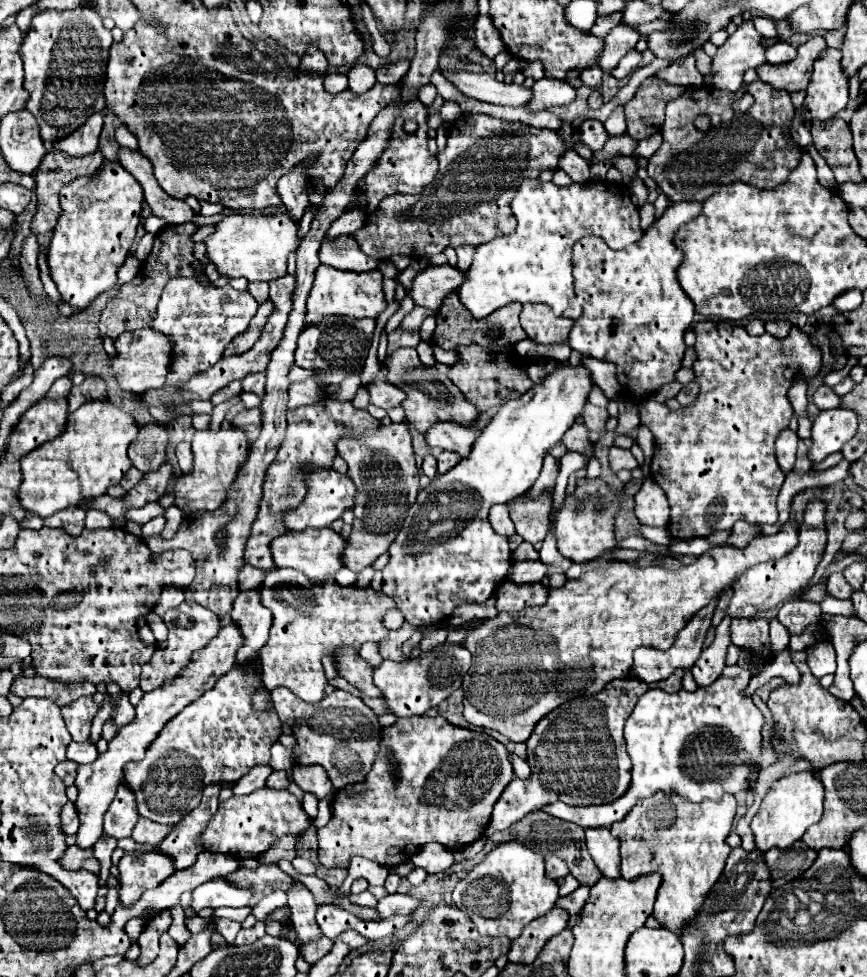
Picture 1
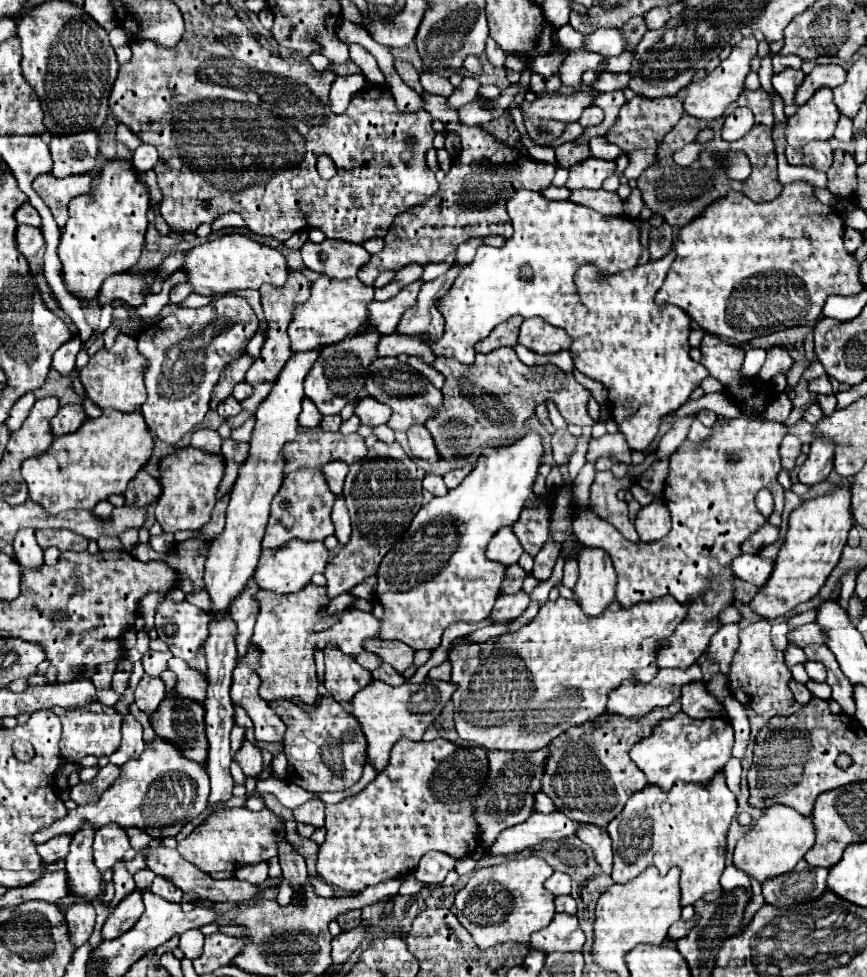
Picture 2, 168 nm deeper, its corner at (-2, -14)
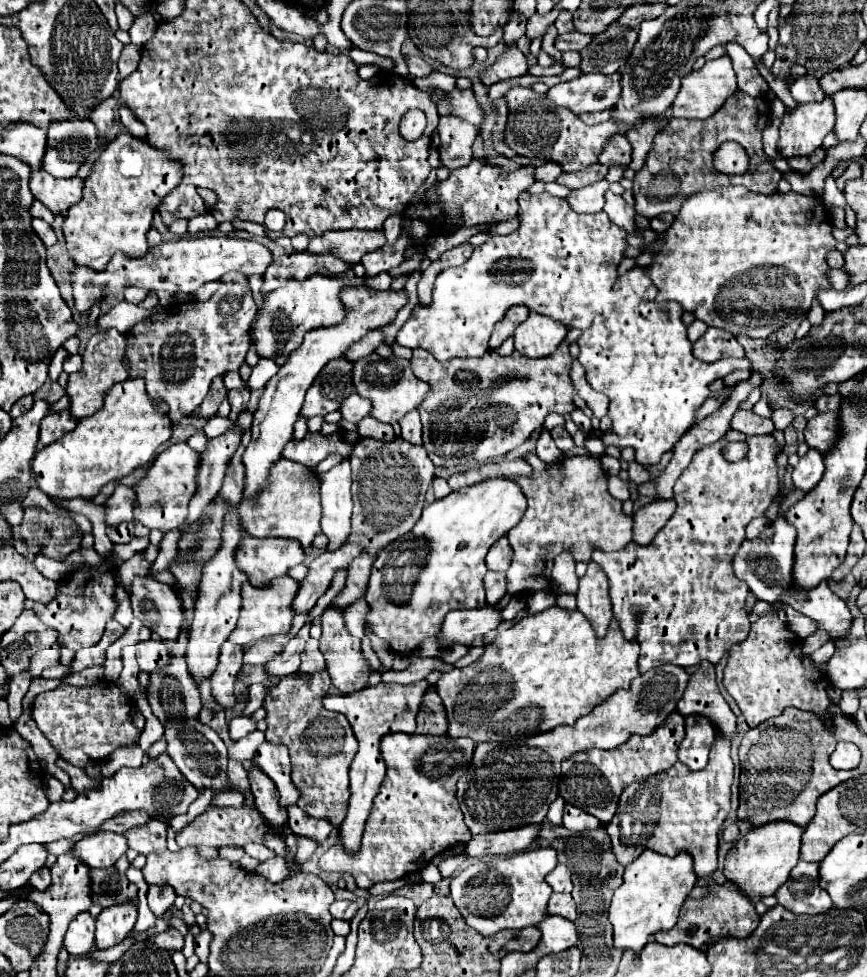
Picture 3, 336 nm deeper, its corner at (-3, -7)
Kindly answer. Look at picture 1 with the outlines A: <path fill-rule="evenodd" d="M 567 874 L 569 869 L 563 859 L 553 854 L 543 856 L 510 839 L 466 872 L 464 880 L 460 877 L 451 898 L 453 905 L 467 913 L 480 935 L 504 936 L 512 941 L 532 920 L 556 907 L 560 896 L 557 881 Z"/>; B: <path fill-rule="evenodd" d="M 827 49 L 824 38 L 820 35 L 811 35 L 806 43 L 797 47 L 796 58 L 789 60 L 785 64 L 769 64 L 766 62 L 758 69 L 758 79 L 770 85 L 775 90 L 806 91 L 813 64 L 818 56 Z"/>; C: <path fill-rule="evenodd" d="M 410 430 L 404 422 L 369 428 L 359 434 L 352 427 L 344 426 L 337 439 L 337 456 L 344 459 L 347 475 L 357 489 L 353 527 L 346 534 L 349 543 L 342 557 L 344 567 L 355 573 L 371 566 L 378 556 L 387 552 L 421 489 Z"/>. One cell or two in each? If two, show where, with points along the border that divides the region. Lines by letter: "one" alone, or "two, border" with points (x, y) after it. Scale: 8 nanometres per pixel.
A: two, border (544, 856), (544, 872), (556, 881)
B: one
C: one

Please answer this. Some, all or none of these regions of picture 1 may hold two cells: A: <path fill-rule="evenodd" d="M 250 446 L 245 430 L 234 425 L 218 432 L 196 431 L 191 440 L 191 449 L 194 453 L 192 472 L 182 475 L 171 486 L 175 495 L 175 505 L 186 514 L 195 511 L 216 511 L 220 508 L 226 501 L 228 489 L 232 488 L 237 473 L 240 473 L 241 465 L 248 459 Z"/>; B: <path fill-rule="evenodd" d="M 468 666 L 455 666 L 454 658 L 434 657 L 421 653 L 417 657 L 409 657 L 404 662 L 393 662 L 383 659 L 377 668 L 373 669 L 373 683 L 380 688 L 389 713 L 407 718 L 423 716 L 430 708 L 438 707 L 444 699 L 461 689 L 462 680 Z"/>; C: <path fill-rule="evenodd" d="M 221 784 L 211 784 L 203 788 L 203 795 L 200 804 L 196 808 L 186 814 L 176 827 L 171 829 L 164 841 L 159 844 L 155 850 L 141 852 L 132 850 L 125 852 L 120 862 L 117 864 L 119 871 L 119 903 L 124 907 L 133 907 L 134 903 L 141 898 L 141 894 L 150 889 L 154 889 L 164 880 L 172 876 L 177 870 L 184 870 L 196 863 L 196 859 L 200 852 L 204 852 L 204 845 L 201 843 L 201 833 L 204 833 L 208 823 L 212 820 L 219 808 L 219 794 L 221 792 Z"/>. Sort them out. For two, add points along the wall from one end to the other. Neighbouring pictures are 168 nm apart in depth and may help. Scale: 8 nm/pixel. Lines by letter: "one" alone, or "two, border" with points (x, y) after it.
A: one
B: one
C: two, border (159, 847), (161, 851), (172, 858), (175, 870)

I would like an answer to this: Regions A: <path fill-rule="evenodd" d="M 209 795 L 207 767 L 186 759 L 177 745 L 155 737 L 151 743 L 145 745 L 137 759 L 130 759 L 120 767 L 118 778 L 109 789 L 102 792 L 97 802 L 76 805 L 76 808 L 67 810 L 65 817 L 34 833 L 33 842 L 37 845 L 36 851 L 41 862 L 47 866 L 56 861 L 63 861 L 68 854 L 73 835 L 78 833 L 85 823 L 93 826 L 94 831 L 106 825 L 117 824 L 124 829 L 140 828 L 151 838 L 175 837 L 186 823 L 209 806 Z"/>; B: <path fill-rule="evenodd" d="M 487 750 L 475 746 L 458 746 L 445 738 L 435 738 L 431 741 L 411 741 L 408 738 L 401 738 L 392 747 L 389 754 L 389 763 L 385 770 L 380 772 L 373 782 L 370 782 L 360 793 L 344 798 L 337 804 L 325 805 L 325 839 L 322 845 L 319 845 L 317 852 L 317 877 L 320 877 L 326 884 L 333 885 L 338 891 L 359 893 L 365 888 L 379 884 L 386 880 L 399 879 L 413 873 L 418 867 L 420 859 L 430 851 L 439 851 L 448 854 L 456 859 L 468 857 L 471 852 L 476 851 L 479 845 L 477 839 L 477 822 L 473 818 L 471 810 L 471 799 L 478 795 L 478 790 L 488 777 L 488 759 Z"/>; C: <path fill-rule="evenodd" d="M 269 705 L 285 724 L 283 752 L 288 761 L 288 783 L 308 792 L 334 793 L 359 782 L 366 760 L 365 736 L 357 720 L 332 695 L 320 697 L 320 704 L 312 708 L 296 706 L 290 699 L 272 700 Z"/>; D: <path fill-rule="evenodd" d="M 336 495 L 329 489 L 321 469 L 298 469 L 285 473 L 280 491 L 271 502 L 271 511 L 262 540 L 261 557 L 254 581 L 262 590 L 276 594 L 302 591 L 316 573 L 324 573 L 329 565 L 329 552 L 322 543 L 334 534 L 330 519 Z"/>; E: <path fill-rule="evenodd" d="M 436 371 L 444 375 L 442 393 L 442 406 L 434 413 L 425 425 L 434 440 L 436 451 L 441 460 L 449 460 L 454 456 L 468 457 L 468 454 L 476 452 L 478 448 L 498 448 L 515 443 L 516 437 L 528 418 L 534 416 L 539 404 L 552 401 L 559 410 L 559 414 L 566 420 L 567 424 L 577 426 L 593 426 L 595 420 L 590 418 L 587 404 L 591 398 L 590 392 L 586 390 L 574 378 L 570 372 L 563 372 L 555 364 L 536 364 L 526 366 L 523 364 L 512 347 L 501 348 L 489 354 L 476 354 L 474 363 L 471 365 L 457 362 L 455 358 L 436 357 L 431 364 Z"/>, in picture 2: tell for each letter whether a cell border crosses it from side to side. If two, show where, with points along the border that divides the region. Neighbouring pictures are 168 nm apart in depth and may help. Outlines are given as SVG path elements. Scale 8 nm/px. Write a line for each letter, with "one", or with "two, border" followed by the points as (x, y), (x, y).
A: two, border (72, 835), (56, 835), (37, 845)
B: one
C: one
D: two, border (321, 542), (318, 540), (304, 541), (293, 538), (284, 545), (262, 549)
E: one

